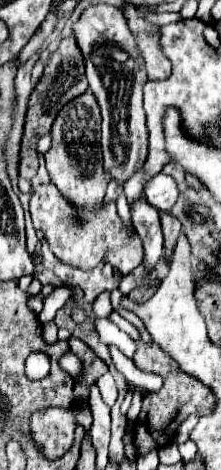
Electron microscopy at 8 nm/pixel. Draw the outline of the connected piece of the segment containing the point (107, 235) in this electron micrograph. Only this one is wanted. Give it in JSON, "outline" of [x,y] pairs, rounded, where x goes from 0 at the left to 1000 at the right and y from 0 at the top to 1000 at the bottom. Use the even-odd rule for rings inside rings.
{"outline":[[[195,389],[140,406],[131,453],[149,483],[204,496],[222,530],[285,560],[312,560],[385,577],[439,568],[448,560],[502,560],[520,572],[538,572],[548,585],[575,585],[620,564],[638,564],[647,551],[638,509],[620,504],[611,491],[584,491],[557,479],[511,428],[421,449],[348,445],[276,415],[276,406],[240,389]]]}

